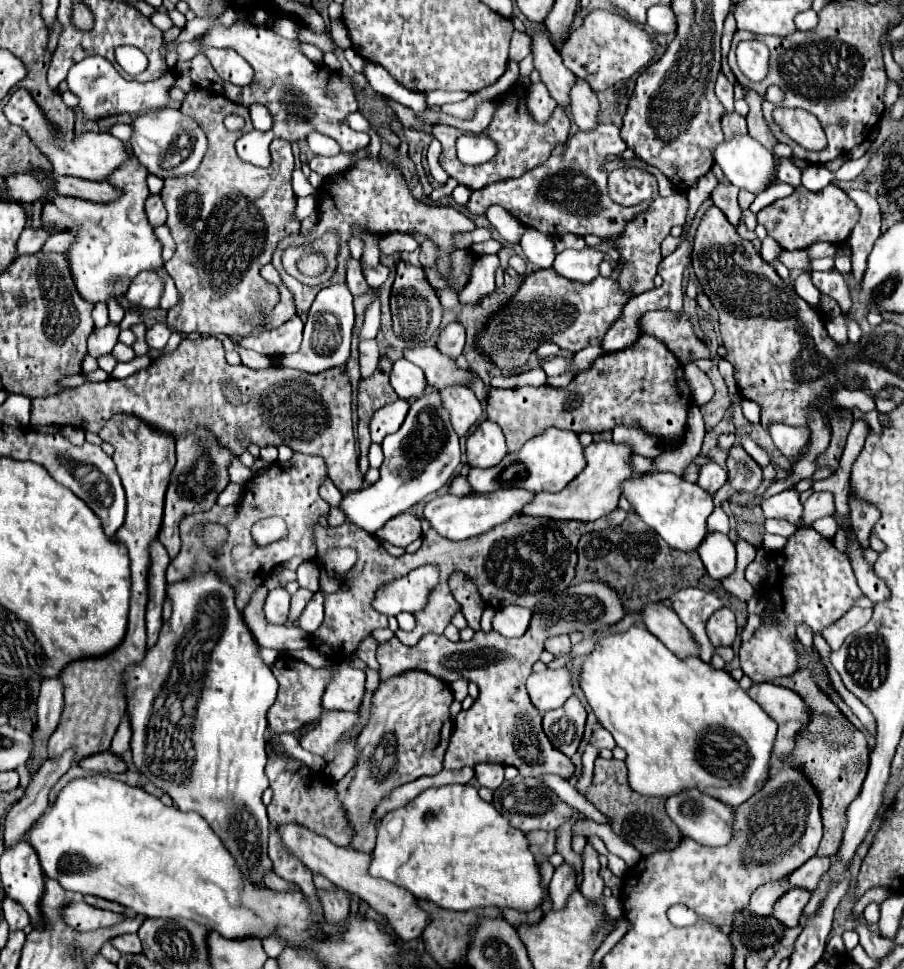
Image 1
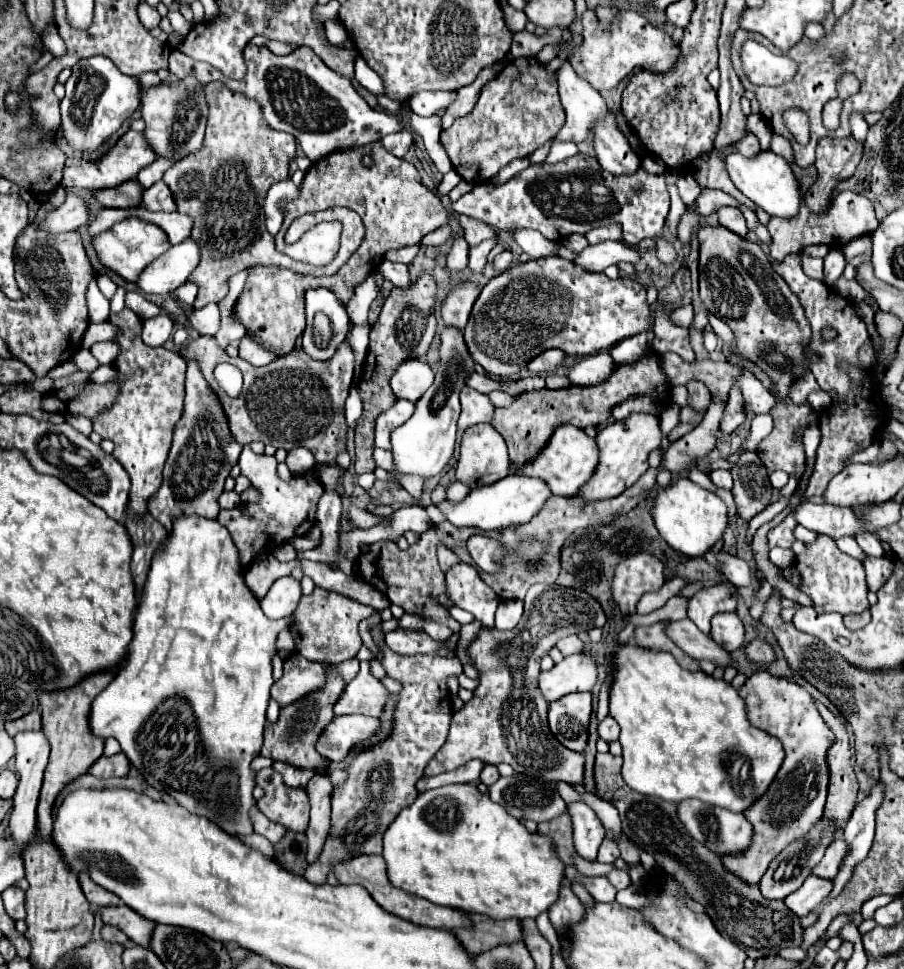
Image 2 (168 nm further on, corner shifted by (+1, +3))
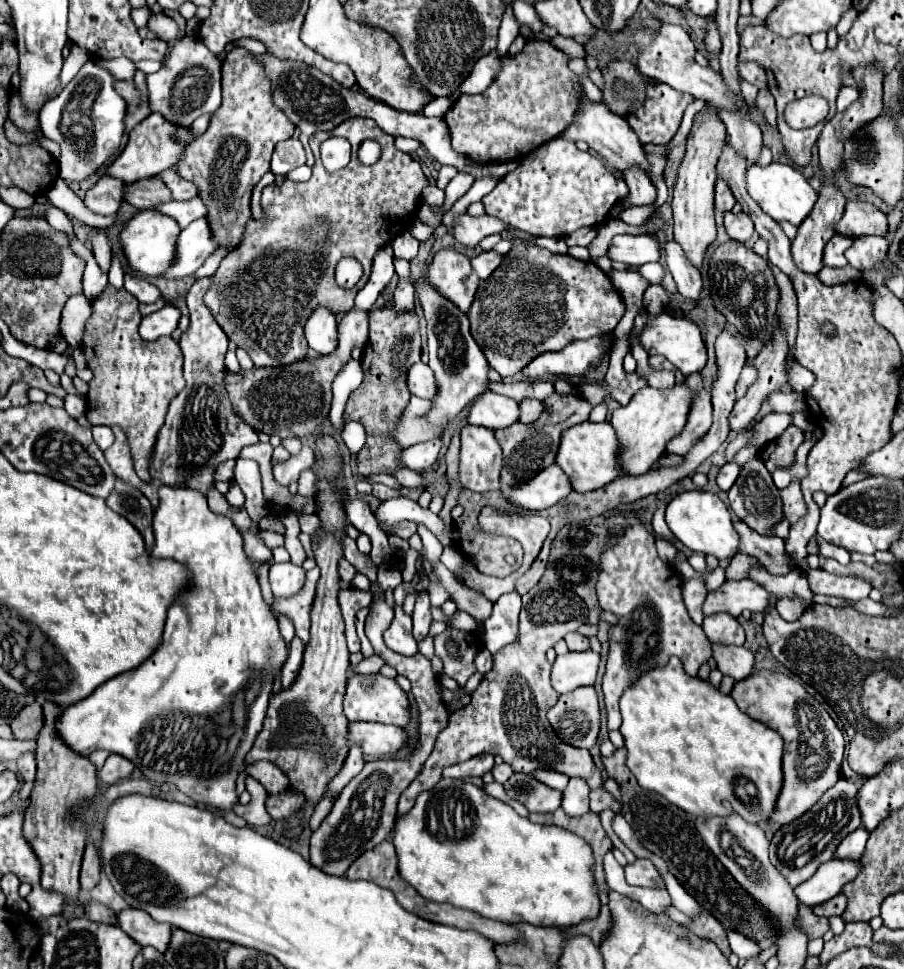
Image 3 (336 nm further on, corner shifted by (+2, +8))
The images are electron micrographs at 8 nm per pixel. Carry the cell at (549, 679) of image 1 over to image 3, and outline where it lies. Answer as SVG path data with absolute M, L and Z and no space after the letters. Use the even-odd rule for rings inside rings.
M585 650L585 652L567 652L557 656L551 668L551 686L559 692L571 692L579 686L595 684L599 666L599 654Z

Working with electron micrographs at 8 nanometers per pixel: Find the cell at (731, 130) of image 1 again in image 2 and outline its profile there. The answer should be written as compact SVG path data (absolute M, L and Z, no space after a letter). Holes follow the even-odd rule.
M750 133L750 135L746 135L740 143L736 143L734 147L724 149L724 151L722 151L722 155L728 155L728 153L732 153L732 151L738 151L738 153L742 153L744 157L752 159L752 157L756 157L762 149L760 149L760 141L758 141L758 137Z

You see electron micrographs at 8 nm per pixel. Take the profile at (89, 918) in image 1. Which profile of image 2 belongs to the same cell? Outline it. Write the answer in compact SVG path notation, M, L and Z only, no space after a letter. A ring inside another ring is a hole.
M120 905L120 907L102 907L100 909L102 921L118 927L120 931L126 933L126 937L142 947L150 945L150 937L154 931L154 923L146 921L142 915L138 915L134 909Z

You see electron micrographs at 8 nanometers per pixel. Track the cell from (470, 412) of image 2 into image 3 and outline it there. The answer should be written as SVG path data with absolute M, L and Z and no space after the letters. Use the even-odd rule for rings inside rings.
M491 390L477 396L477 400L469 406L469 414L467 414L469 424L485 426L491 430L511 426L517 420L519 420L519 404Z

